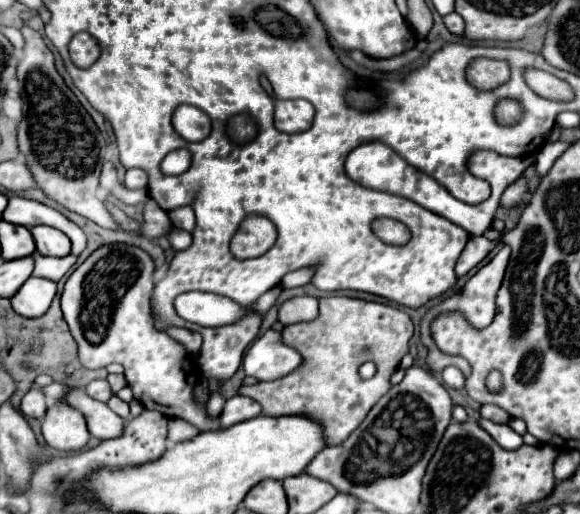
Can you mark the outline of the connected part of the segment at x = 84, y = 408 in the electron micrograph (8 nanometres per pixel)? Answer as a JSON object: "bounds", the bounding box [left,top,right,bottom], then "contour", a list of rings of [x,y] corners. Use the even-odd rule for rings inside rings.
{"bounds":[65,388,123,440],"contour":[[[71,388],[65,394],[65,402],[73,408],[79,408],[79,412],[87,420],[87,428],[91,436],[99,440],[117,438],[123,430],[123,418],[119,418],[107,404],[93,400],[79,388]]]}

